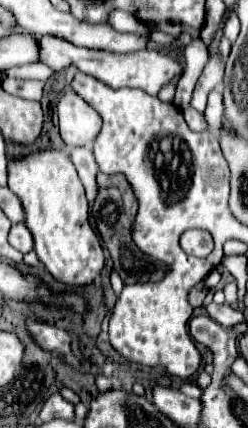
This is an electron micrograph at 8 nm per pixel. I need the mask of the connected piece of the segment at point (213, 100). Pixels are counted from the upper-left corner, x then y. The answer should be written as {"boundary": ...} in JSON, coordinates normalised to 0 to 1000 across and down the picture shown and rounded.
{"boundary":[[[867,203],[843,217],[843,236],[835,236],[835,255],[827,255],[827,273],[843,287],[843,306],[875,311],[899,283],[899,227],[891,227],[891,208]]]}

